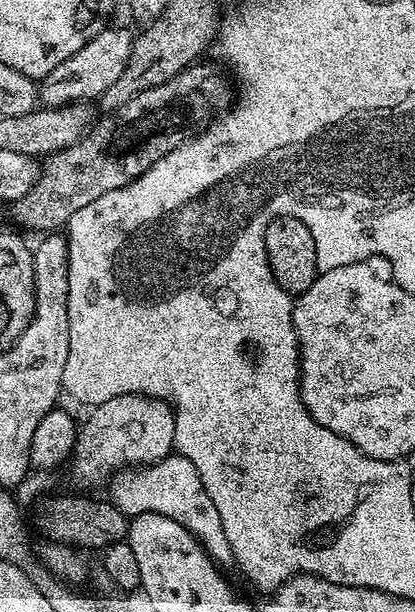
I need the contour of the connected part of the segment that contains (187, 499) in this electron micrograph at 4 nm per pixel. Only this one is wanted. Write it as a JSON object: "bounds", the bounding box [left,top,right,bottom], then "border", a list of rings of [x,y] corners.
{"bounds":[107,454,233,562],"border":[[[170,454],[154,464],[118,471],[108,481],[107,487],[108,499],[124,516],[132,518],[144,512],[154,512],[163,514],[163,518],[175,518],[179,526],[183,526],[199,541],[214,562],[232,561],[233,551],[227,542],[227,534],[223,534],[219,510],[215,510],[215,502],[211,502],[199,472],[195,466],[191,466],[191,462],[187,462],[187,458]]]}

